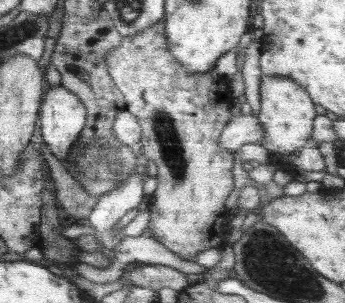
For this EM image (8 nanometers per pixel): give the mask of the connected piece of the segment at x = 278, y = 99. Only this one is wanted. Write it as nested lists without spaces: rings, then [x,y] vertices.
[[[264,75],[261,76],[259,90],[261,102],[257,115],[260,125],[264,127],[264,136],[259,144],[270,153],[272,165],[278,163],[279,168],[291,173],[300,171],[300,169],[302,171],[326,170],[324,157],[318,150],[319,143],[310,138],[317,113],[306,89],[298,83],[294,83],[290,77]]]

